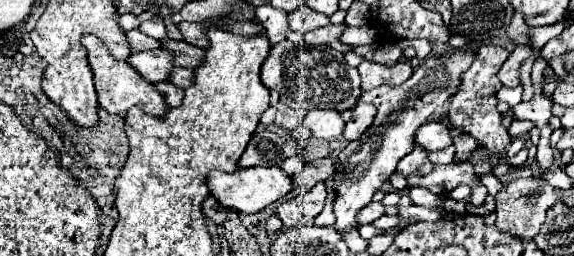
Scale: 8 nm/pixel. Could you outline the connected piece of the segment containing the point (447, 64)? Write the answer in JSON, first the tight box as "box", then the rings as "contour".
{"box":[332,49,476,233],"contour":[[[470,49],[464,53],[454,51],[446,55],[430,55],[418,65],[418,69],[412,73],[412,77],[406,83],[398,87],[382,85],[360,95],[360,101],[372,103],[378,109],[378,115],[370,131],[366,131],[362,139],[350,141],[346,149],[342,149],[338,155],[336,171],[334,171],[336,199],[332,205],[336,215],[334,229],[338,233],[346,233],[358,227],[360,209],[364,209],[372,201],[374,193],[396,171],[398,161],[412,151],[414,131],[420,125],[424,125],[458,91],[462,81],[460,77],[472,65],[474,55],[476,55],[476,49]]]}

